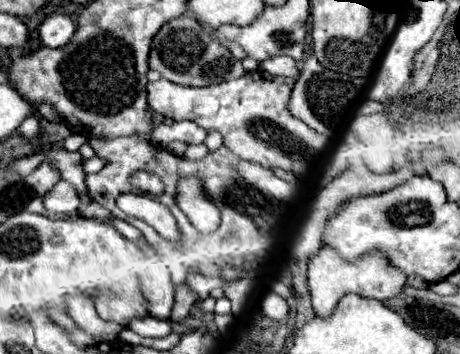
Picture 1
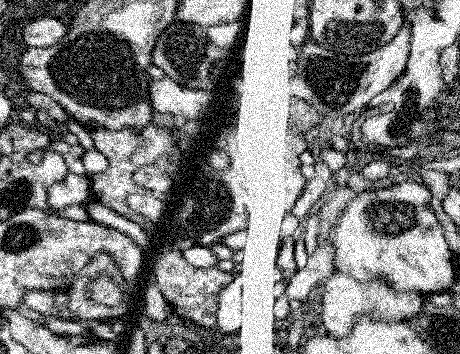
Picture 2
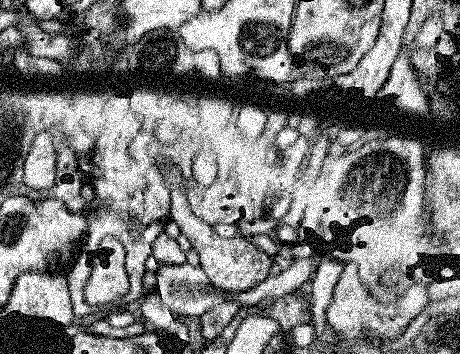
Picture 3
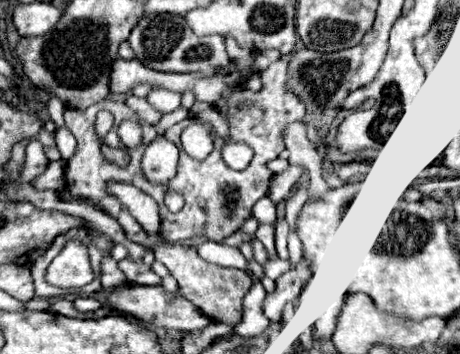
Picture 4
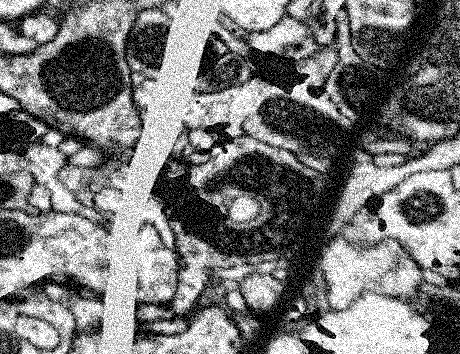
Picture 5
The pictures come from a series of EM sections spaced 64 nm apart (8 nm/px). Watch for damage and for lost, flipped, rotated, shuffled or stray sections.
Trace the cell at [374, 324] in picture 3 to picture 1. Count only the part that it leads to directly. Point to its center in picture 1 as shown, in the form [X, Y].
[372, 277]

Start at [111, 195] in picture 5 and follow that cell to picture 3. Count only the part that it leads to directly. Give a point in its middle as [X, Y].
[234, 265]

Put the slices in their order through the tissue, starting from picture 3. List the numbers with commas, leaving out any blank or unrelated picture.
3, 4, 2, 1, 5

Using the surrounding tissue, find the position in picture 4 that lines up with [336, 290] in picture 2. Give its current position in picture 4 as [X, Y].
[351, 303]

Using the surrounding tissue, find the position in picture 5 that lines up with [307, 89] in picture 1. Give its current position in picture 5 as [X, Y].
[342, 78]

